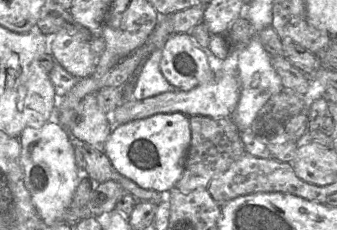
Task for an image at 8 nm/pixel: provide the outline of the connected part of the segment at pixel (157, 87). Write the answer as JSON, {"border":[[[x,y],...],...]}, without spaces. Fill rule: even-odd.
{"border":[[[162,49],[154,50],[143,62],[133,84],[129,85],[129,96],[141,101],[159,94],[177,90],[163,76],[160,69]]]}

